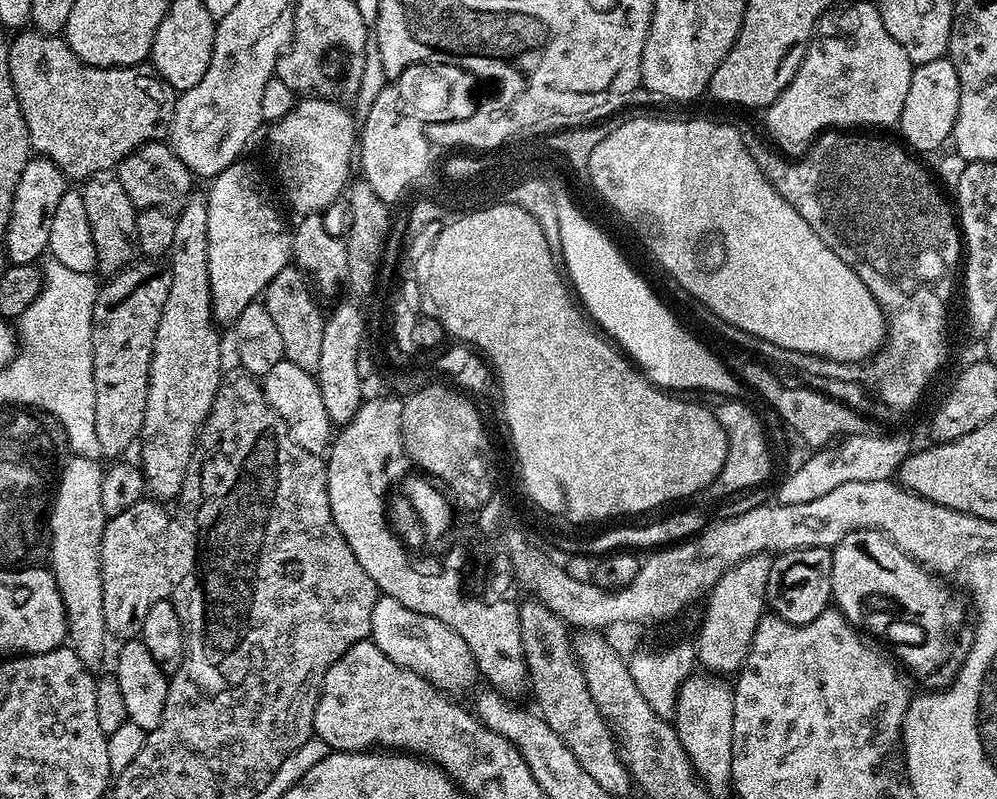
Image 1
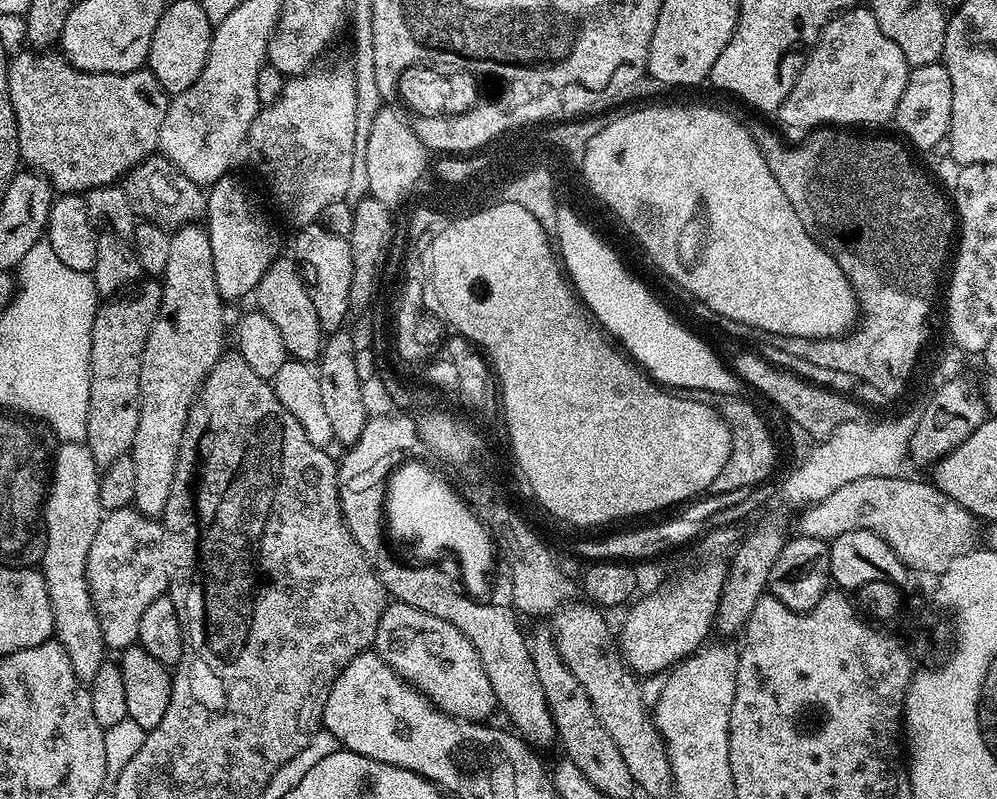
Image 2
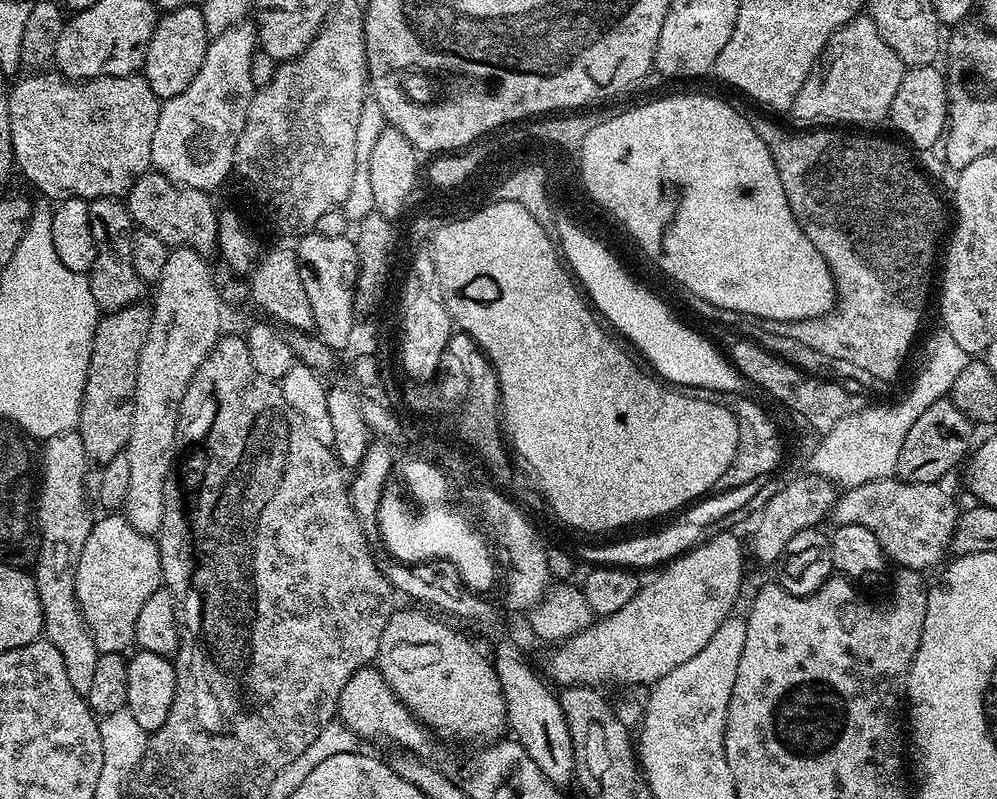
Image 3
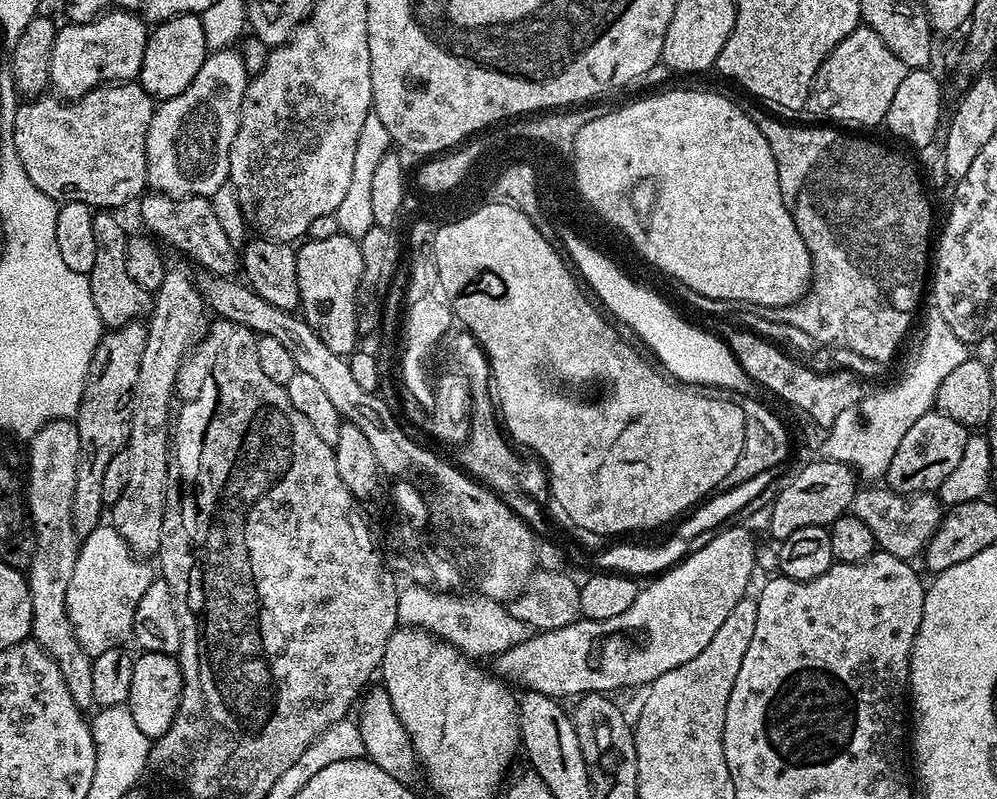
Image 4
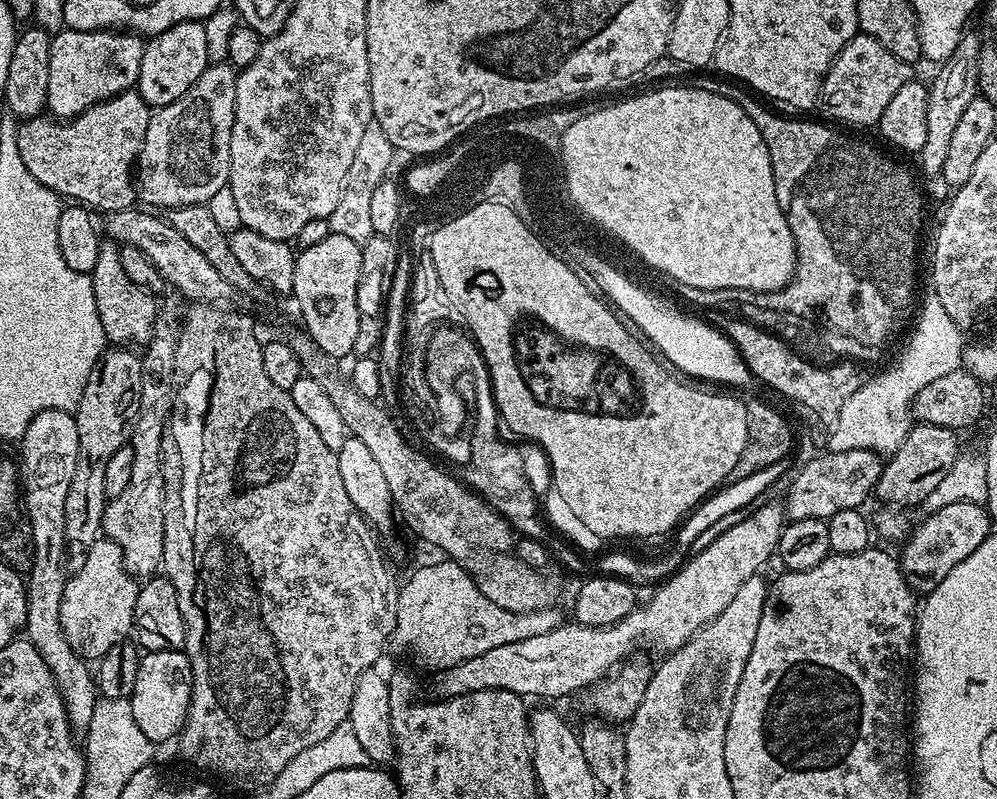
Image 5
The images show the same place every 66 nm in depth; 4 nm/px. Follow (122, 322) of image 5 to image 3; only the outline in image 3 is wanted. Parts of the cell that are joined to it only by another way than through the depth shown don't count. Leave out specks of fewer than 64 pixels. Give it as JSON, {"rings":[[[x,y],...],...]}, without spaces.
{"rings":[[[115,196],[98,198],[88,205],[90,210],[90,230],[96,243],[94,266],[86,274],[90,294],[94,294],[94,302],[101,313],[117,312],[131,304],[139,304],[145,299],[146,285],[138,278],[138,270],[134,270],[134,258],[130,258],[130,233],[134,225],[128,213],[128,205],[123,199]]]}

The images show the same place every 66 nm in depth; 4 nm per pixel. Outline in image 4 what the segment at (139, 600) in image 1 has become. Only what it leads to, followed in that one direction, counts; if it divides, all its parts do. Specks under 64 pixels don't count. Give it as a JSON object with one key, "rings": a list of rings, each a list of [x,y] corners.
{"rings":[[[102,522],[90,534],[83,537],[80,550],[74,562],[74,574],[70,574],[70,586],[66,586],[66,614],[70,618],[70,626],[74,626],[74,636],[86,654],[95,657],[106,654],[106,650],[114,650],[125,643],[124,639],[132,636],[134,626],[134,610],[138,610],[138,602],[154,579],[152,568],[147,559],[133,552],[132,547],[118,534],[111,523]]]}

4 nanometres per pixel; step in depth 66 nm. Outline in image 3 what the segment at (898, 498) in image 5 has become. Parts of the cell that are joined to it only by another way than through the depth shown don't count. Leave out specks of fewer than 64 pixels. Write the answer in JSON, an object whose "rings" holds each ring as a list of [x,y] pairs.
{"rings":[[[945,398],[930,406],[914,425],[910,426],[910,431],[902,442],[902,451],[896,467],[897,479],[927,484],[945,479],[944,476],[950,470],[965,461],[972,446],[972,428],[974,429],[971,420],[958,410],[951,399]]]}

